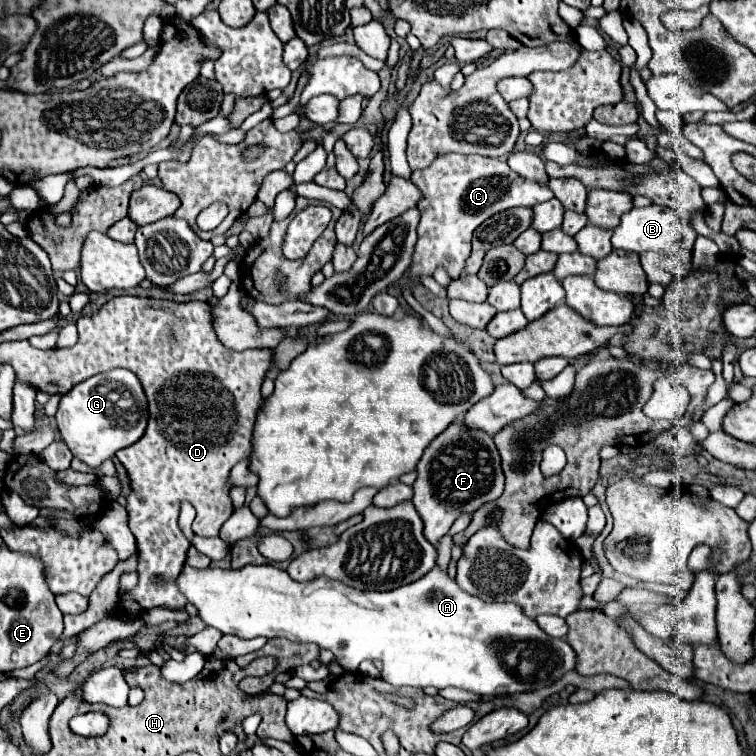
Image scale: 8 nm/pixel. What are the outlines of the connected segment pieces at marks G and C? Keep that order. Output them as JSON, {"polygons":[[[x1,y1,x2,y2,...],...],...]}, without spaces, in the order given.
{"polygons":[[[112,369,98,373,64,393,54,417,72,455,88,467,98,469,106,459,112,459,118,449,128,447,142,437,148,421,148,405,138,377,128,369]],[[448,153,444,157,438,157,430,167,426,169,418,169,412,171,410,177,420,189,422,189,422,201,418,203,418,207,422,209,422,219,418,225,418,243,414,249,414,257,412,257,412,265,408,269,410,281,414,285,420,283,420,277,424,275,432,275,438,267,444,267,446,273,456,279,462,275,464,263,472,253,472,233,474,229,486,221,492,213,500,213,504,209,510,207,534,207,542,201,552,199,552,191,548,189,548,185,538,185,532,181,522,179,520,175,516,175,506,161,502,159,490,159,490,157,482,157,482,155,458,155,458,153]]]}

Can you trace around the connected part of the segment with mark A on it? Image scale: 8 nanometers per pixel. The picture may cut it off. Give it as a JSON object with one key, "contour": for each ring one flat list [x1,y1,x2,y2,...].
{"contour":[[184,565,182,573,176,577,176,587,182,591,188,603,198,609,200,619,206,625,220,629,222,633,230,633,242,639,254,639,262,635,268,639,284,637,292,643,316,643,322,649,330,649,336,657,336,663,340,663,348,671,356,671,364,659,380,659,383,663,381,678,394,687,458,687,480,697,500,697,534,691,536,685,516,679,502,659,504,649,518,641,540,641,548,643,552,649,556,643,556,653,560,655,560,663,556,665,554,673,556,680,576,669,576,653,564,639,554,641,552,637,548,637,538,627,538,623,534,619,528,619,514,603,484,603,480,597,464,593,456,585,456,581,452,581,447,572,440,571,438,567,434,567,422,579,392,591,360,591,328,577,316,577,308,583,298,583,286,571,274,565,246,565,242,569,194,569,190,565]]}

